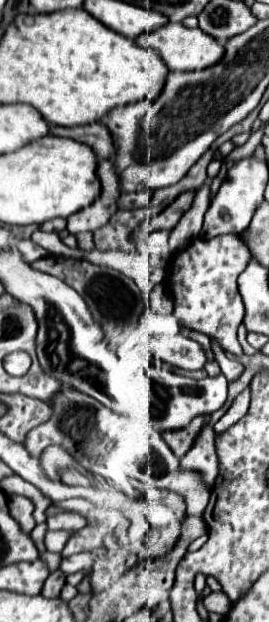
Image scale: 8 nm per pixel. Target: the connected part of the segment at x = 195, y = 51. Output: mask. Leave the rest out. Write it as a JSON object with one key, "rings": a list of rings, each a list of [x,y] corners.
{"rings":[[[168,22],[166,26],[160,26],[158,30],[150,30],[142,34],[140,38],[136,38],[136,42],[142,44],[144,48],[152,48],[154,52],[158,52],[158,56],[164,60],[164,64],[170,70],[182,70],[182,72],[208,68],[224,56],[224,46],[212,36],[204,34],[200,28],[192,30],[192,28],[186,28],[184,24],[172,24],[172,22]]]}

